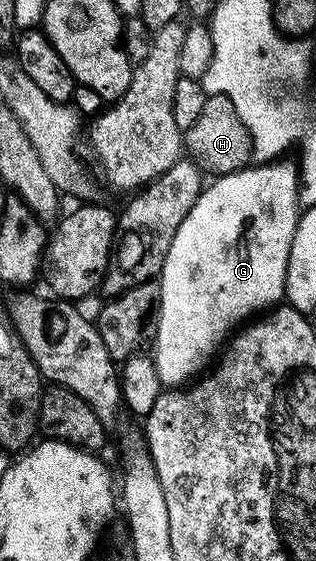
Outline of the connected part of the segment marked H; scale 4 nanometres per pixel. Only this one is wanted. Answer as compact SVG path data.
M208 96L197 122L183 132L186 159L199 167L199 171L214 178L239 172L252 163L251 135L245 130L233 102L228 96Z

